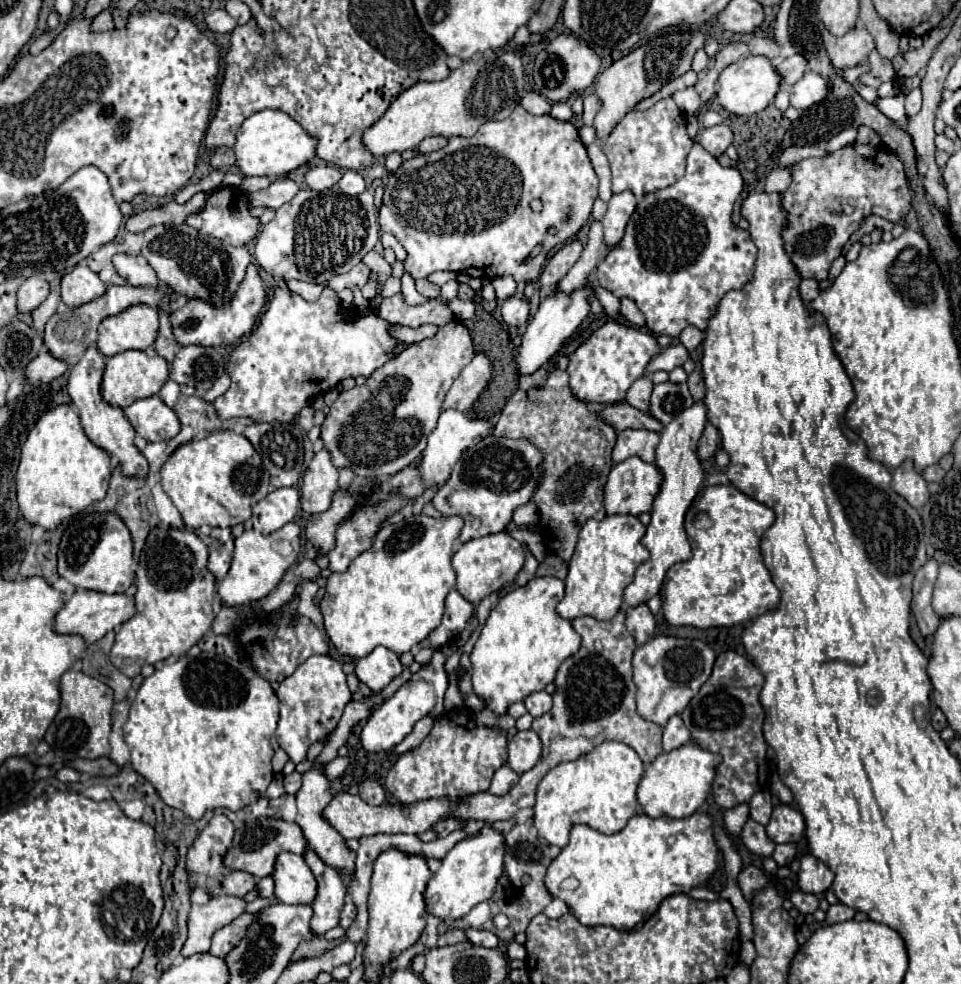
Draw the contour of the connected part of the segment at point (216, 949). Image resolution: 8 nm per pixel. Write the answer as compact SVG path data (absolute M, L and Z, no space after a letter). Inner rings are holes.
M245 912L243 916L235 918L231 924L223 926L221 930L217 930L215 936L213 936L213 942L211 942L211 950L209 950L209 952L215 954L215 956L225 958L225 956L247 936L249 926L255 924L257 918L259 918L259 914L249 914L249 912Z

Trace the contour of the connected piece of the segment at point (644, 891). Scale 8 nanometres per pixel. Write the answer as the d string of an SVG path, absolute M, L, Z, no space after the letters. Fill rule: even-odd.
M635 814L623 830L617 834L601 834L589 826L573 826L569 844L561 854L549 864L545 886L553 898L567 902L571 914L583 926L613 926L617 930L641 930L643 924L653 916L659 902L671 894L689 892L701 886L717 868L717 844L711 832L711 818L707 814L691 814L687 818L647 818L645 814Z

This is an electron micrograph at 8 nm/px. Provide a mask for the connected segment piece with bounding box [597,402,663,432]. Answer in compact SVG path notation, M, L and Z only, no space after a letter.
M627 402L613 404L613 406L601 406L597 412L607 424L615 428L615 432L623 432L627 428L645 428L653 432L661 432L663 424L655 420L651 414L641 412L637 408L631 408Z

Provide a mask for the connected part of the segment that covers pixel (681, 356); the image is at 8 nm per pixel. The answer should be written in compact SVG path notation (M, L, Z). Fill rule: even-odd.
M683 344L669 346L663 350L663 356L655 356L655 360L651 360L651 364L647 366L647 372L657 372L657 370L671 372L677 366L683 366L687 362L687 358L689 358L689 354Z

